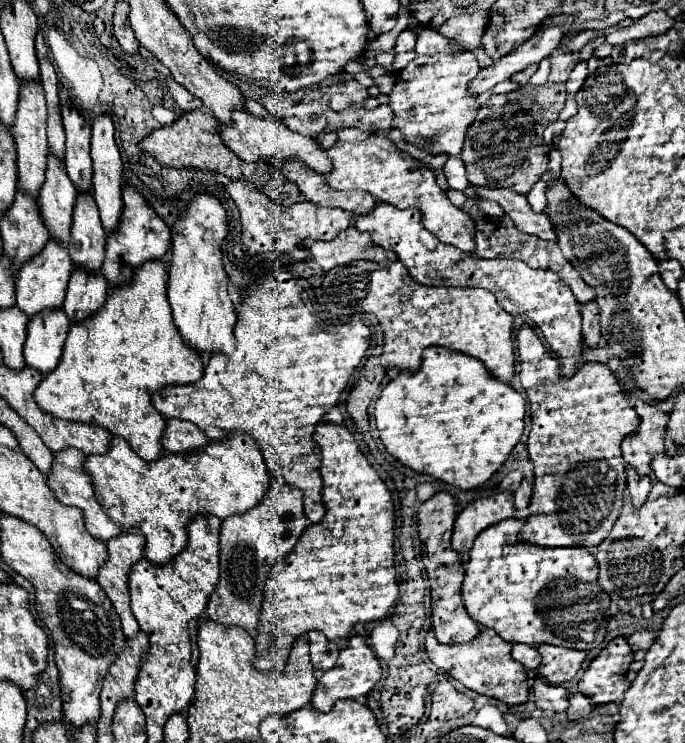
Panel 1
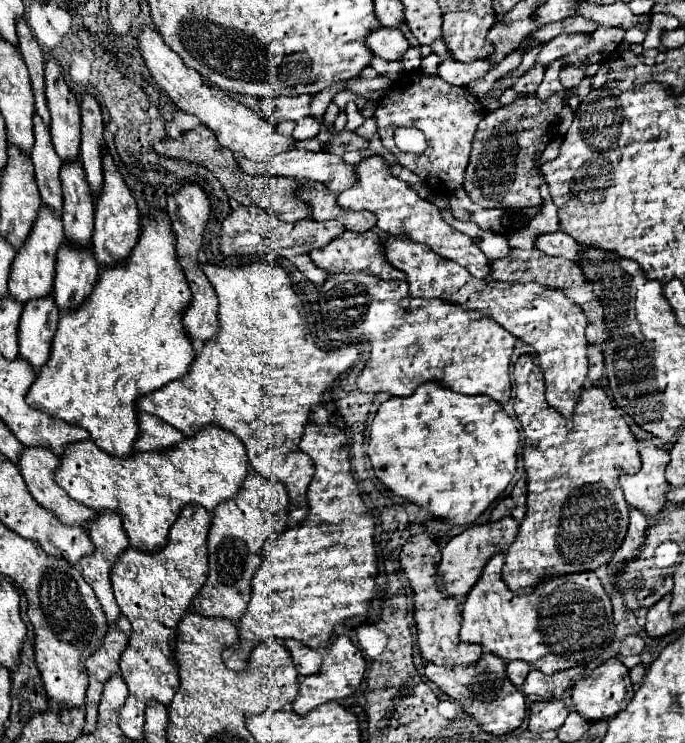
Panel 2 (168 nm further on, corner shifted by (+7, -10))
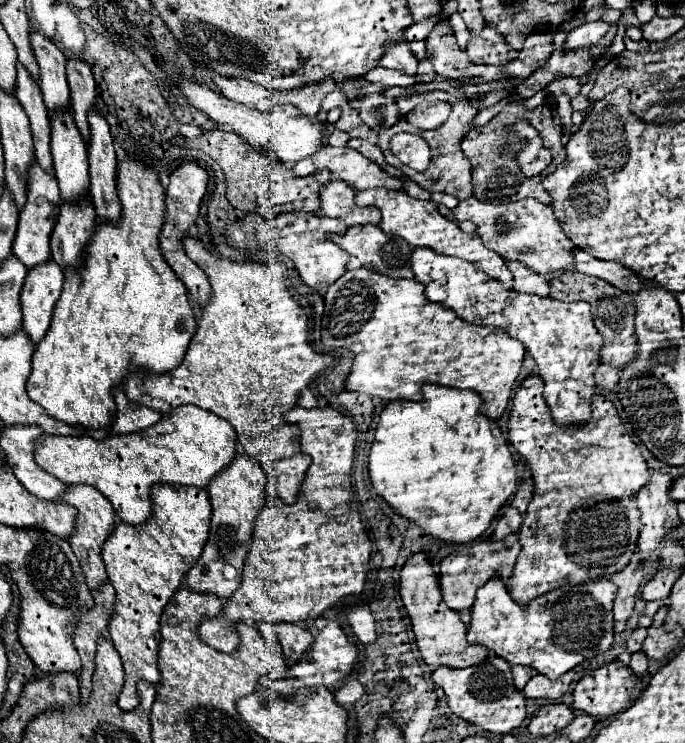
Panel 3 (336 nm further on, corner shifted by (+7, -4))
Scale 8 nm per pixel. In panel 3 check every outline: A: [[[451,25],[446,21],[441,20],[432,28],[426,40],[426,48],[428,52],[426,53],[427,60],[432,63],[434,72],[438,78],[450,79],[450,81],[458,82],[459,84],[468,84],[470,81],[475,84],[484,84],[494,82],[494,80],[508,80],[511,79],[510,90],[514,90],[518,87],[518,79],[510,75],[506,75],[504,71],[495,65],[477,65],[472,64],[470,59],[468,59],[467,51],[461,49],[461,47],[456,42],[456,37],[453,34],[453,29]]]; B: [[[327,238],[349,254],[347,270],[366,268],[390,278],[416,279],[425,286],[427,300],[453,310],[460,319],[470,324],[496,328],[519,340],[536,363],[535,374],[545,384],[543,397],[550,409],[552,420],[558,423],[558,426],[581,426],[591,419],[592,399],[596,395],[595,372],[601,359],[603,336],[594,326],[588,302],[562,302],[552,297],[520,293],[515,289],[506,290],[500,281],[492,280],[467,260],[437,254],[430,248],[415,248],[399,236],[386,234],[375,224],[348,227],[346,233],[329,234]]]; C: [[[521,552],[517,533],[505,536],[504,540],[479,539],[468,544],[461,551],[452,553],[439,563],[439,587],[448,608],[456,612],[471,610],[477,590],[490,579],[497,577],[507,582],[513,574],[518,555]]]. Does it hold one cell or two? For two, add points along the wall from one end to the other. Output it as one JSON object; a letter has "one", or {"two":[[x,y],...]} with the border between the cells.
{"A":"one","B":{"two":[[415,248],[410,257],[410,266],[415,278]]},"C":"one"}

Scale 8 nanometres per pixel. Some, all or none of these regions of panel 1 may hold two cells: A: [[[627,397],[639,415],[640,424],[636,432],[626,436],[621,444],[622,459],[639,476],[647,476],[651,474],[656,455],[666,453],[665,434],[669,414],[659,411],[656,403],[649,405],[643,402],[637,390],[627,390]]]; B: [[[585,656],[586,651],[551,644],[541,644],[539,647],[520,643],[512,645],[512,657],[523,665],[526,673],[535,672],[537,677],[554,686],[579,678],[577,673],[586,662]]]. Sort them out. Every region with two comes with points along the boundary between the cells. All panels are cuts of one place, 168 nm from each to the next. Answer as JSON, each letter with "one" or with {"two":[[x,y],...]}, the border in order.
{"A":"one","B":{"two":[[538,647],[537,650],[541,658],[535,671]]}}

